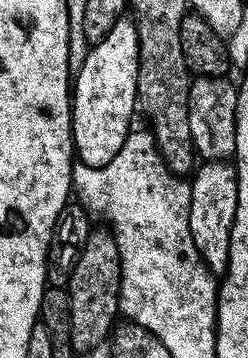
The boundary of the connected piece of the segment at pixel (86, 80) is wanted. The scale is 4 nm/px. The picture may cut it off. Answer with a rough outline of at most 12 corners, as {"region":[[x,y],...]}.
{"region":[[120,17],[74,72],[71,141],[104,167],[133,130],[139,38]]}

